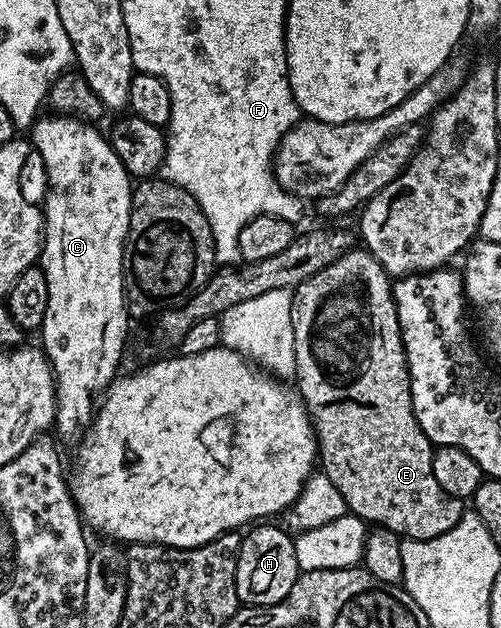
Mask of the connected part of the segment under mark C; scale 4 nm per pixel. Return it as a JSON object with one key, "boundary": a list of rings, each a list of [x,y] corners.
{"boundary":[[[42,114],[31,127],[31,132],[33,131],[31,147],[36,158],[37,155],[41,158],[41,163],[45,166],[45,179],[49,182],[49,192],[45,195],[45,203],[43,202],[43,238],[39,256],[41,272],[47,277],[47,313],[43,313],[43,321],[39,328],[39,336],[41,335],[39,343],[45,352],[45,356],[49,359],[49,364],[53,366],[53,382],[57,385],[55,431],[58,431],[61,435],[78,434],[77,436],[80,436],[92,424],[99,400],[103,393],[108,391],[110,383],[118,374],[117,366],[121,363],[121,354],[125,351],[125,338],[129,335],[131,316],[125,302],[125,238],[129,232],[129,215],[133,211],[131,209],[133,187],[131,186],[131,176],[125,172],[125,167],[119,161],[117,154],[113,152],[113,146],[109,144],[108,138],[104,134],[100,135],[93,128],[96,126],[92,122],[74,119],[71,115],[48,114]]]}

